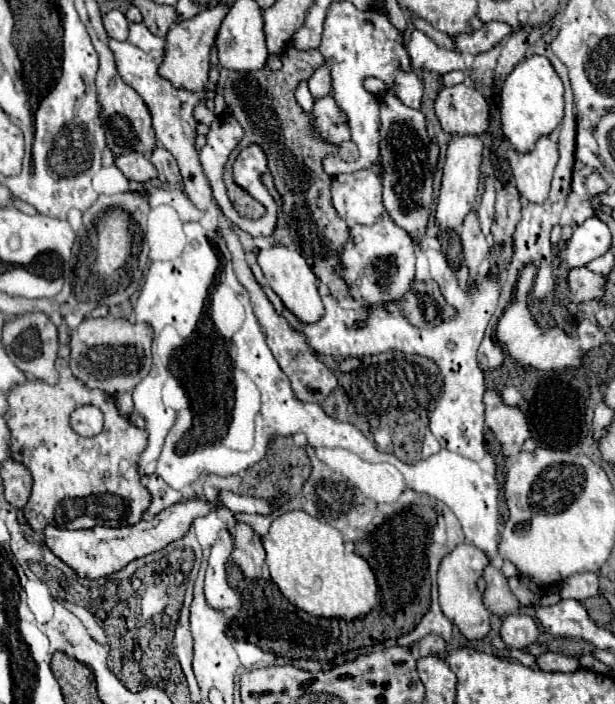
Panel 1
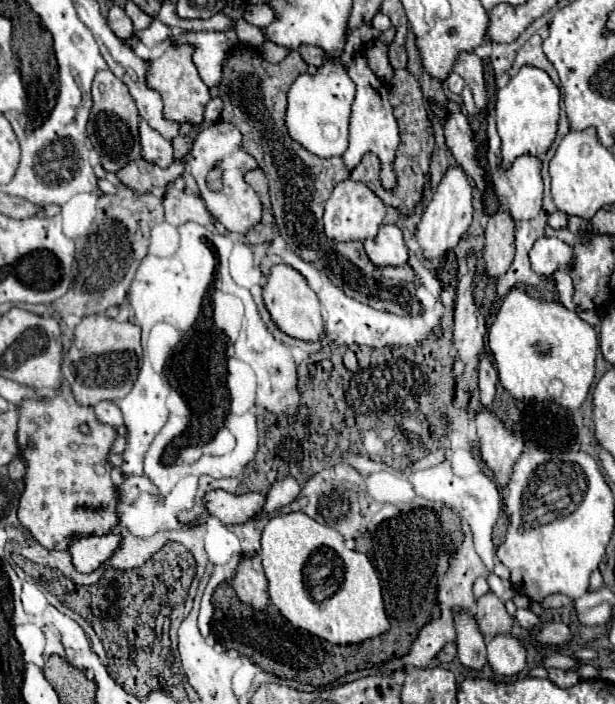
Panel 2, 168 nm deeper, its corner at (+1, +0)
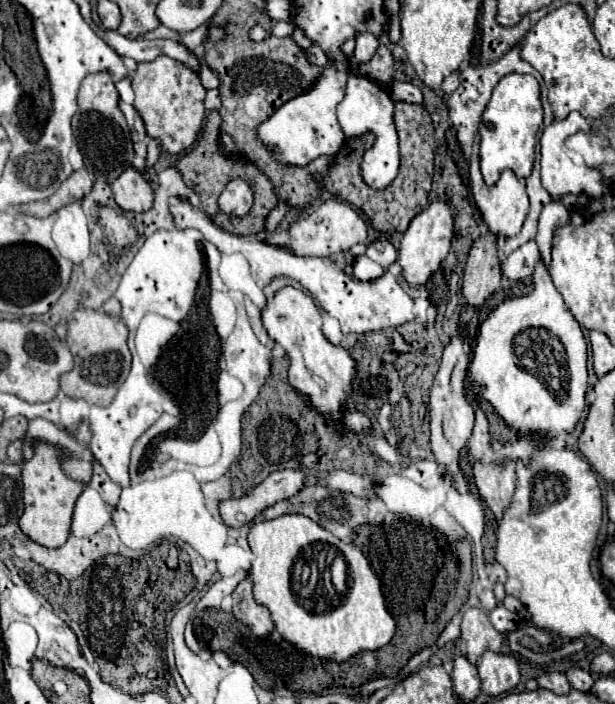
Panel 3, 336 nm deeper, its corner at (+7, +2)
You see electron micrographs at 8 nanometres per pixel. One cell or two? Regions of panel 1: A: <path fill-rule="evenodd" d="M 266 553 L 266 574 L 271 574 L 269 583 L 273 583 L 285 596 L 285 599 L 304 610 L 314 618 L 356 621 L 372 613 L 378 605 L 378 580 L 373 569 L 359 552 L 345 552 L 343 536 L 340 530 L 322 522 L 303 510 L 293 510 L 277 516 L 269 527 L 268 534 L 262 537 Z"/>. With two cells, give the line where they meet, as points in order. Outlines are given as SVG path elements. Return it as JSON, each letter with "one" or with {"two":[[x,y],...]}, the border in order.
{"A":"one"}

